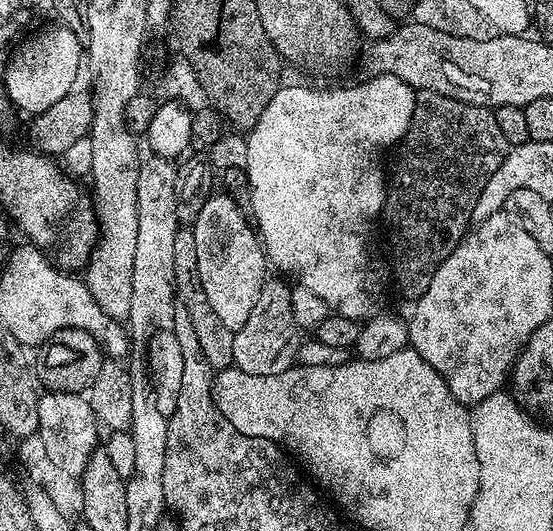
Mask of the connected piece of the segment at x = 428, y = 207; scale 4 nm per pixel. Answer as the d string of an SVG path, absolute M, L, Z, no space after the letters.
M435 91L417 92L410 127L406 130L406 137L396 151L398 164L395 165L394 172L389 172L388 175L388 190L384 208L384 223L386 219L387 225L394 230L390 235L390 251L394 254L394 279L398 282L398 291L404 298L410 299L409 301L417 301L426 292L428 285L432 285L432 277L436 273L436 269L440 269L440 265L453 253L460 240L468 234L468 228L471 226L470 214L472 209L476 205L476 201L480 197L488 177L492 177L492 173L496 173L496 169L500 169L500 165L506 159L507 150L506 138L504 133L500 133L500 125L496 125L496 117L491 108L468 105L464 101L456 101L452 97L444 97Z

